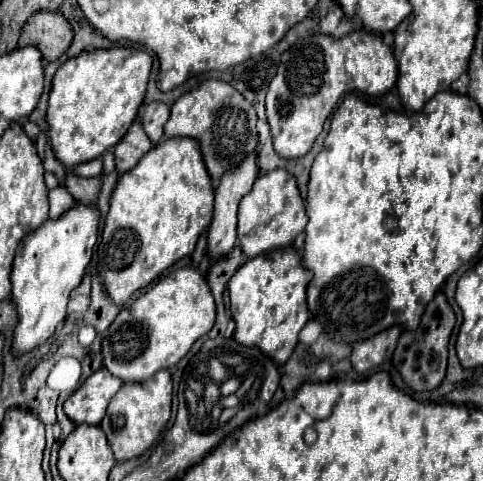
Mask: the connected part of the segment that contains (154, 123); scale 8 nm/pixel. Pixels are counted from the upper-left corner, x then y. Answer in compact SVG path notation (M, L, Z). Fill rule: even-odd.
M148 103L146 113L142 119L142 125L152 139L152 143L158 143L158 139L164 135L164 123L170 117L170 107L164 103Z

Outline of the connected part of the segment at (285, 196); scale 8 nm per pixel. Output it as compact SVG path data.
M274 169L260 175L252 191L240 201L238 209L238 241L246 257L256 257L264 251L288 247L294 237L304 231L308 215L304 211L304 201L298 195L298 185L294 175L284 169Z

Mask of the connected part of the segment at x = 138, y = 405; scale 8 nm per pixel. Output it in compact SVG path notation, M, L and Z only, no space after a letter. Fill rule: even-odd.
M158 371L144 383L124 383L122 389L112 397L108 411L100 423L106 439L114 451L116 461L128 461L148 451L168 425L172 415L172 377L170 371Z

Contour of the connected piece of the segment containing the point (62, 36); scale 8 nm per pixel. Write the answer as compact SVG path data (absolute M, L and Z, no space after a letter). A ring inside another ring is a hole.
M38 11L38 13L34 13L34 15L24 23L22 35L20 35L20 39L18 39L18 47L34 45L34 47L42 53L44 63L48 63L48 61L56 61L56 59L70 47L72 37L74 37L74 33L72 33L68 21L64 19L64 15L62 15L60 11L54 11L54 13L52 13L52 11Z

